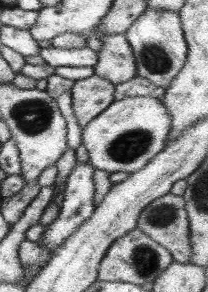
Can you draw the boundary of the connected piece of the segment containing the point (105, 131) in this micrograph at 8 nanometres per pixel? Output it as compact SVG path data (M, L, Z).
M129 96L114 100L82 128L82 144L87 149L89 164L106 174L131 174L141 170L168 144L171 121L167 107L160 99L151 96Z

